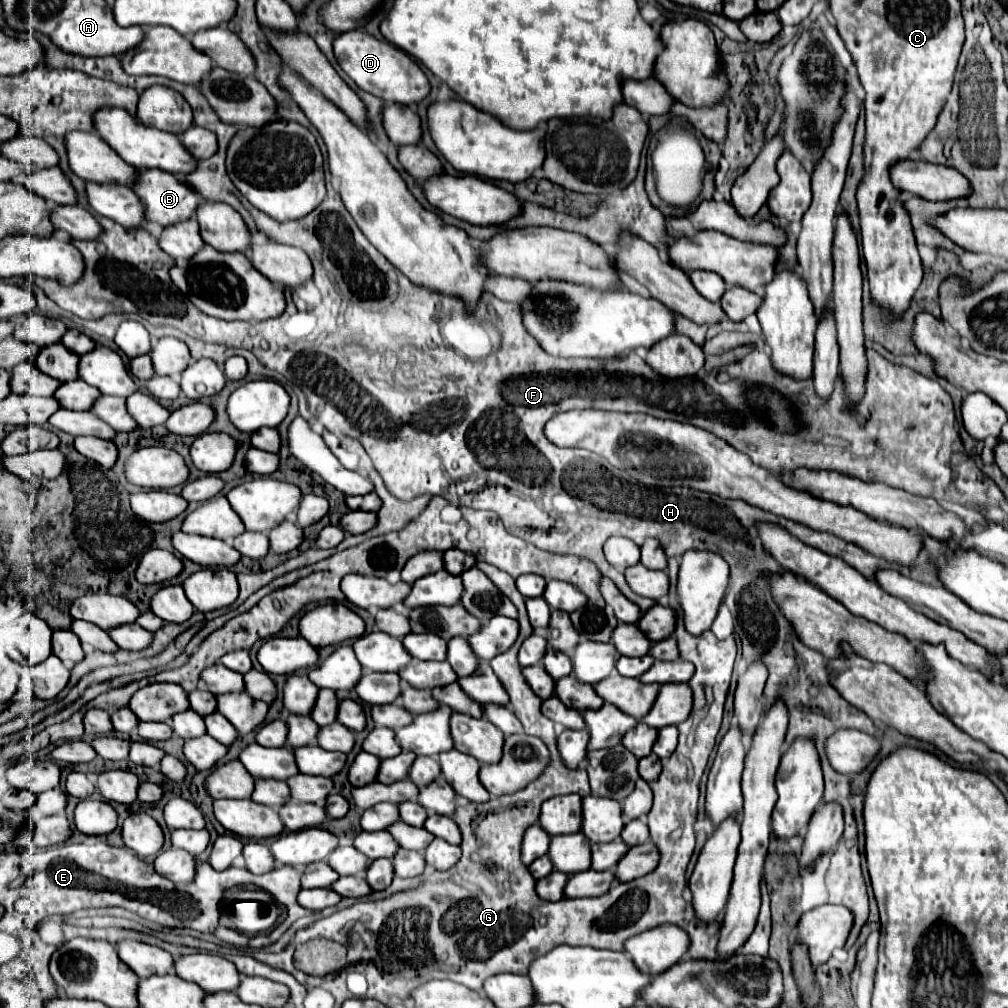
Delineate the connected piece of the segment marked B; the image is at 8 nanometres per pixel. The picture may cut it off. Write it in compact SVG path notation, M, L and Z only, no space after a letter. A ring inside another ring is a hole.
M159 169L141 171L133 191L143 199L147 219L165 227L191 219L203 201L185 181Z

